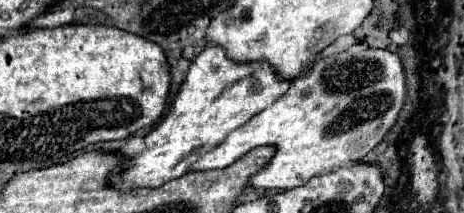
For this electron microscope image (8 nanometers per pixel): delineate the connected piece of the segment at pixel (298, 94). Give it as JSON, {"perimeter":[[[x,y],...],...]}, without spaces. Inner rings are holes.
{"perimeter":[[[359,43],[343,53],[329,55],[325,59],[317,59],[311,73],[295,79],[289,91],[279,97],[271,107],[263,109],[243,127],[235,129],[223,143],[219,143],[213,151],[203,153],[189,171],[203,171],[203,169],[217,169],[235,163],[253,147],[273,145],[275,157],[249,179],[251,189],[293,189],[305,185],[311,177],[321,173],[337,171],[343,165],[361,161],[393,127],[397,115],[403,107],[405,99],[405,73],[399,57],[385,49],[369,49],[365,43]]]}

